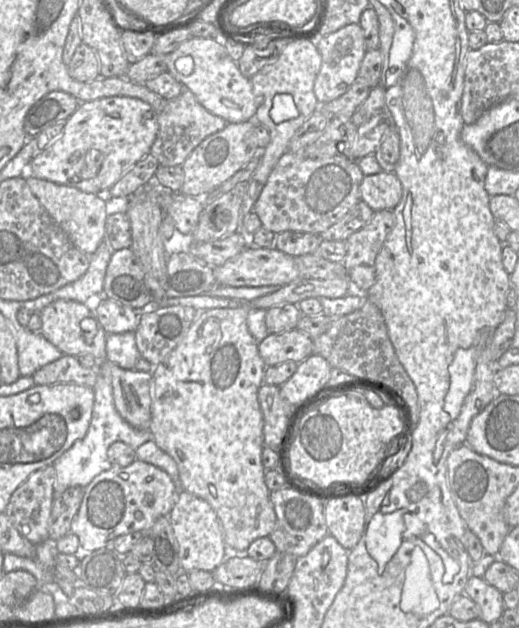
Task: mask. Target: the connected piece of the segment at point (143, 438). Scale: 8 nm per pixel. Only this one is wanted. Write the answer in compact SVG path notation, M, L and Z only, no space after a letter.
M107 361L99 364L103 364L104 378L101 377L99 371L96 384L93 387L94 406L88 431L82 439L74 442L53 463L56 471L54 498L72 486L85 488L98 474L112 468L113 464L108 459L107 451L109 446L116 441L122 441L131 446L135 450L136 459L150 463L167 472L175 485L180 488L179 472L175 460L157 446L148 429L138 429L131 426L116 410L113 399L111 367L117 365Z

